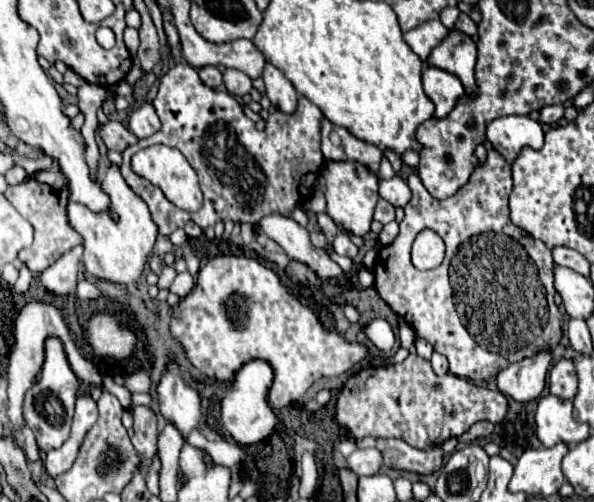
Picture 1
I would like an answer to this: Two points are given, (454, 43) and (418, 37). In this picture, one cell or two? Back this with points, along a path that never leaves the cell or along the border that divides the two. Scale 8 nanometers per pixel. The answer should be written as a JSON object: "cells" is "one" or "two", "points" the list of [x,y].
{"cells":"two","points":[[425,63],[431,52],[438,46],[438,43],[441,43],[442,39],[445,39],[450,31]]}

